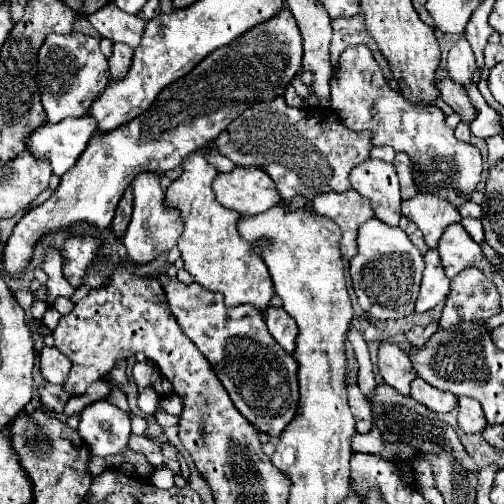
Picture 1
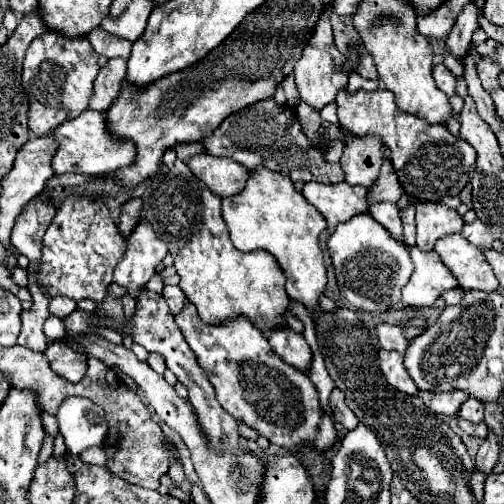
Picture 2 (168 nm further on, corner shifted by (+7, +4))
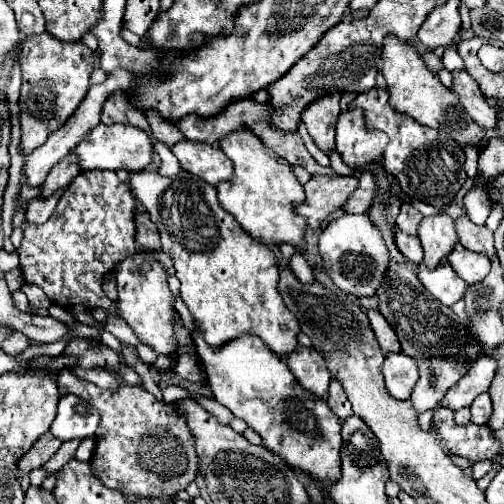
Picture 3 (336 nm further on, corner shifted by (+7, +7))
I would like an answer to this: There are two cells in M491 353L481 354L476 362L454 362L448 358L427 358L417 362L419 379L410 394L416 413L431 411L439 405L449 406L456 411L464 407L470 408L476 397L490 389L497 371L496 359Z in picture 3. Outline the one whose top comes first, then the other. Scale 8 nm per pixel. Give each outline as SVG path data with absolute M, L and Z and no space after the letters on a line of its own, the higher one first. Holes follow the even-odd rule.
M491 353L481 354L466 375L445 393L439 405L449 406L453 411L470 408L476 397L490 389L498 368L494 358Z
M427 358L417 362L419 379L410 394L416 413L425 413L439 406L439 401L452 385L471 369L471 362L454 362L448 358Z

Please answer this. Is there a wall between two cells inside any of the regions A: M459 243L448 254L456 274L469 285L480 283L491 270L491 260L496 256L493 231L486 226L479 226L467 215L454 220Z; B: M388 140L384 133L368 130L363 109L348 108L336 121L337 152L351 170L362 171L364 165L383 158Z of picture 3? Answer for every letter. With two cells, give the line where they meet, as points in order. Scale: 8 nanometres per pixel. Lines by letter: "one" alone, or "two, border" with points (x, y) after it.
A: two, border (459, 243), (472, 251), (482, 252), (491, 258)
B: one

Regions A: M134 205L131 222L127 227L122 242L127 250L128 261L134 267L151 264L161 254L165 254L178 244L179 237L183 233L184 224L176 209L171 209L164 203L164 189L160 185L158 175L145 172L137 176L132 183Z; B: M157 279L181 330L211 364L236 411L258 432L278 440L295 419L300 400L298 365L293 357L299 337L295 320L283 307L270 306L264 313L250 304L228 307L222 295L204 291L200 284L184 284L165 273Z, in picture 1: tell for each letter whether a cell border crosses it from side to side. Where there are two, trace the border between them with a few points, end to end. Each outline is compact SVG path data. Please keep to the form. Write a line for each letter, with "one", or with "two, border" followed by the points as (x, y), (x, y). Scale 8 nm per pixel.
A: one
B: two, border (264, 313), (263, 319), (268, 333), (284, 351), (292, 356)

